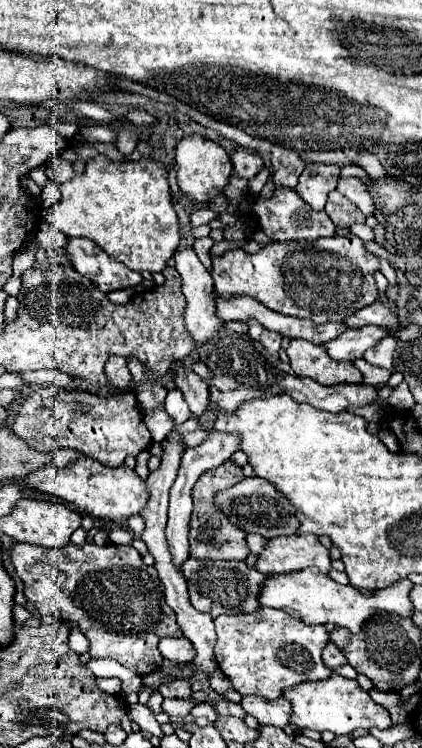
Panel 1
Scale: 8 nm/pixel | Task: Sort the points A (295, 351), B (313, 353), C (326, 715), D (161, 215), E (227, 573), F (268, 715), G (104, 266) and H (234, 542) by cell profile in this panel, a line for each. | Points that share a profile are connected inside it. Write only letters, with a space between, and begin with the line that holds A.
A B
C
D
E
F
G
H

